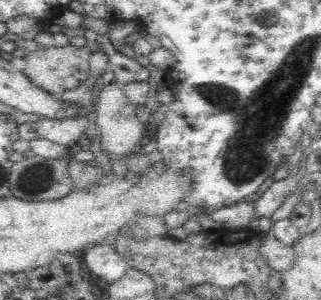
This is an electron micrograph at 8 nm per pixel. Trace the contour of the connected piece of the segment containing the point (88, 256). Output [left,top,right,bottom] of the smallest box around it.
[81,243,129,283]

